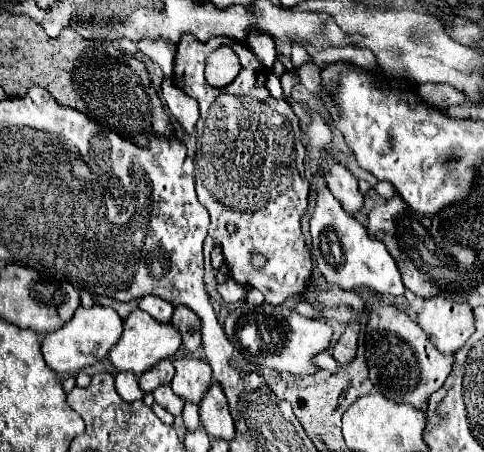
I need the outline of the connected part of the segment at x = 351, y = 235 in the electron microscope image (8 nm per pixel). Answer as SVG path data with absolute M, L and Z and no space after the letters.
M319 179L319 199L311 217L311 237L311 255L329 287L339 287L343 291L365 287L379 295L403 295L405 285L401 273L385 245L367 235L367 229L341 207L323 179Z

